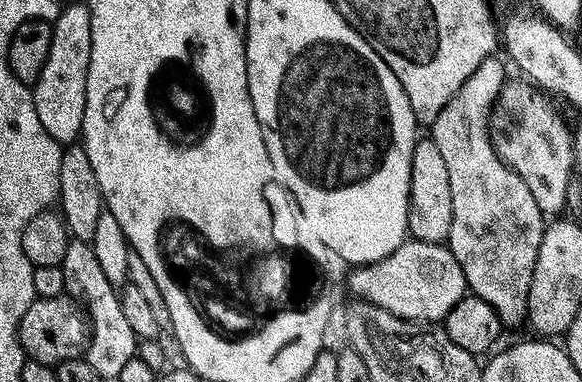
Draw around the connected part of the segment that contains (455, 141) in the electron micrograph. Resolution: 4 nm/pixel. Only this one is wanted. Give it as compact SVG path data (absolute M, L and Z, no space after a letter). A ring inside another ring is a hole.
M486 57L476 67L476 71L468 75L464 87L460 87L460 91L452 95L450 102L439 111L438 117L432 123L432 140L448 167L448 184L452 187L452 227L448 247L452 255L456 255L456 263L460 263L464 271L467 290L473 296L488 302L503 326L510 327L520 323L522 325L526 316L526 295L529 284L532 283L533 268L548 221L540 211L536 199L532 199L528 183L524 183L524 179L520 179L516 171L512 171L502 162L490 142L490 111L508 79L507 62L502 62L500 57Z

